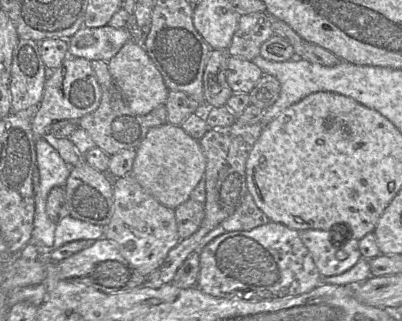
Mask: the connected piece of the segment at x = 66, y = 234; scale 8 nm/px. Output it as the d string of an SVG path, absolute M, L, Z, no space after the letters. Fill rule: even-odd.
M68 216L56 224L52 248L57 249L74 241L94 242L100 240L103 235L104 227Z

